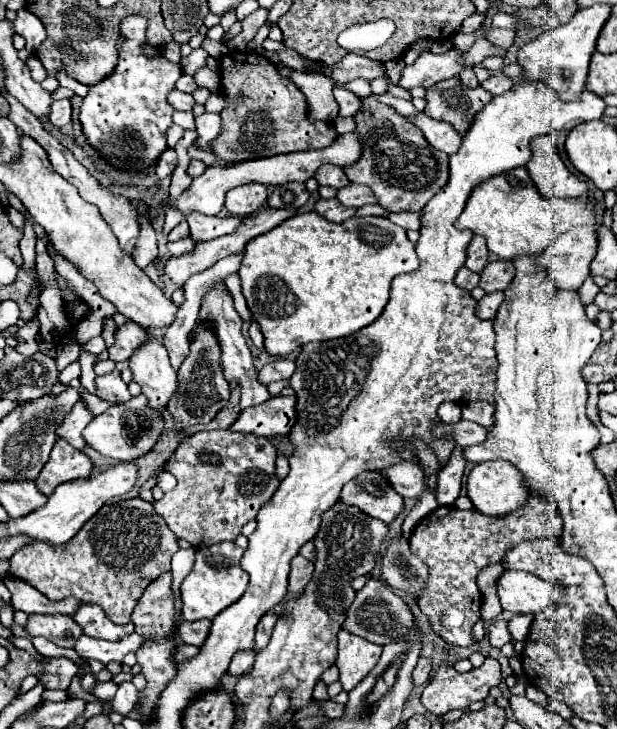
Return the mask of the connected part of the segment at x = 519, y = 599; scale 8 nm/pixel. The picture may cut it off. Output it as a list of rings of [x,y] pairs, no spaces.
[[[506,569],[498,581],[498,595],[502,609],[510,613],[538,613],[550,607],[558,595],[564,593],[562,585],[544,581],[538,575],[526,571]]]

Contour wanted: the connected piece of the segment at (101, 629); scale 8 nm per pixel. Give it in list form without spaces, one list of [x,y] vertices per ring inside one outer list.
[[[82,605],[82,609],[78,609],[78,613],[74,615],[74,621],[78,621],[86,635],[98,639],[118,641],[120,637],[134,633],[134,623],[114,625],[98,605]]]

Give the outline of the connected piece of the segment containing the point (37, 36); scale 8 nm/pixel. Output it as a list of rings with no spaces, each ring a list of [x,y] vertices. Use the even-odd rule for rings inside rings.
[[[20,9],[18,11],[18,19],[14,21],[14,29],[18,35],[22,35],[26,39],[26,49],[30,53],[36,53],[36,49],[44,43],[46,39],[46,31],[44,31],[44,25],[42,21],[30,13],[28,9]]]

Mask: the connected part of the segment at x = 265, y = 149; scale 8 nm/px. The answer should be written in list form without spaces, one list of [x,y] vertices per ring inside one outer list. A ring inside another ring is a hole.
[[[250,51],[228,53],[220,59],[220,71],[222,93],[230,99],[230,107],[220,113],[224,121],[222,135],[212,145],[212,151],[220,157],[220,165],[290,151],[324,149],[336,139],[338,133],[332,123],[312,123],[306,119],[304,95],[280,73],[274,73],[274,65],[266,57]],[[240,93],[244,93],[244,101],[236,105]]]

